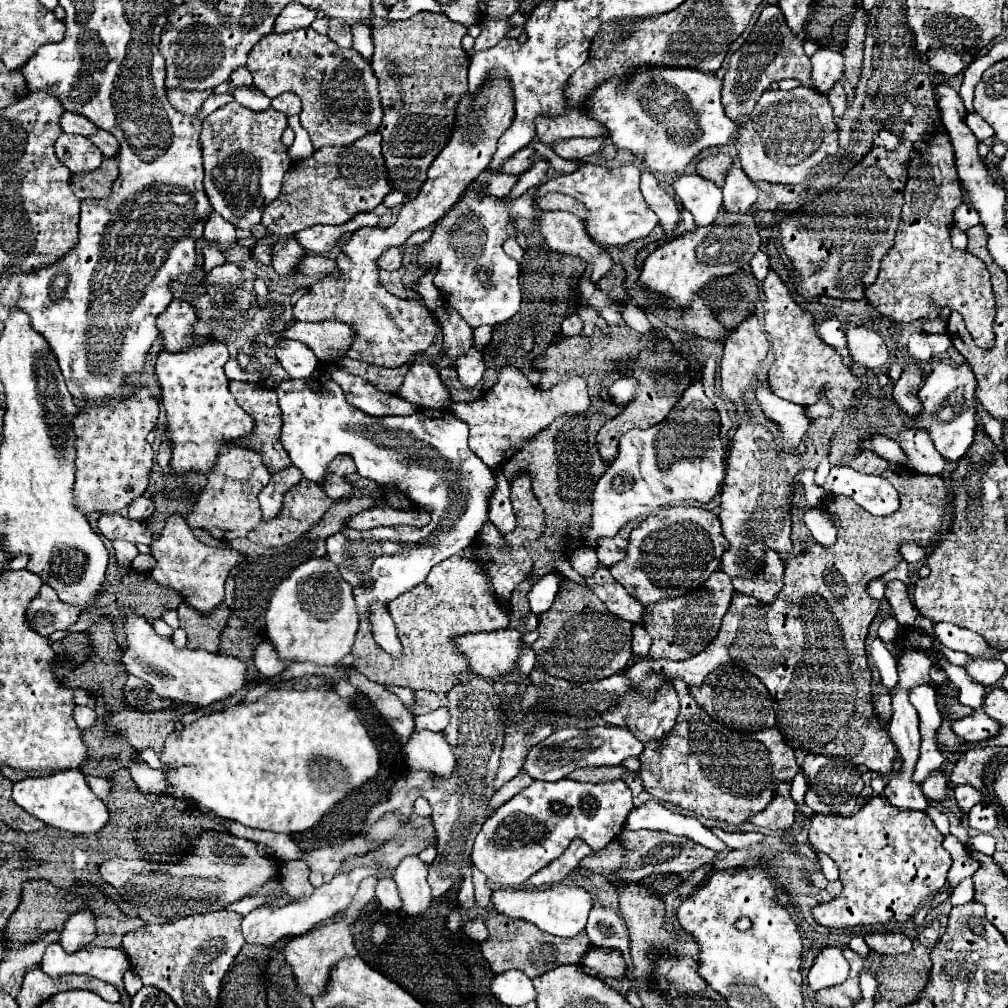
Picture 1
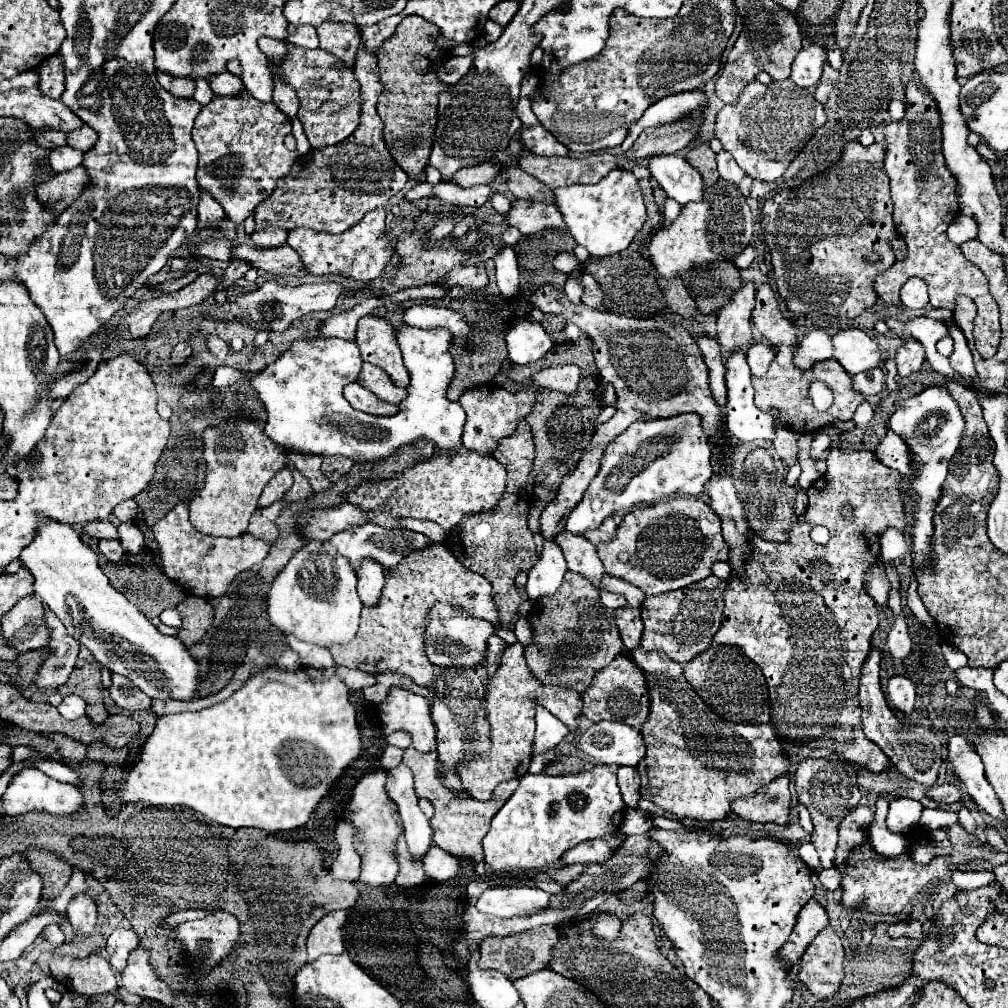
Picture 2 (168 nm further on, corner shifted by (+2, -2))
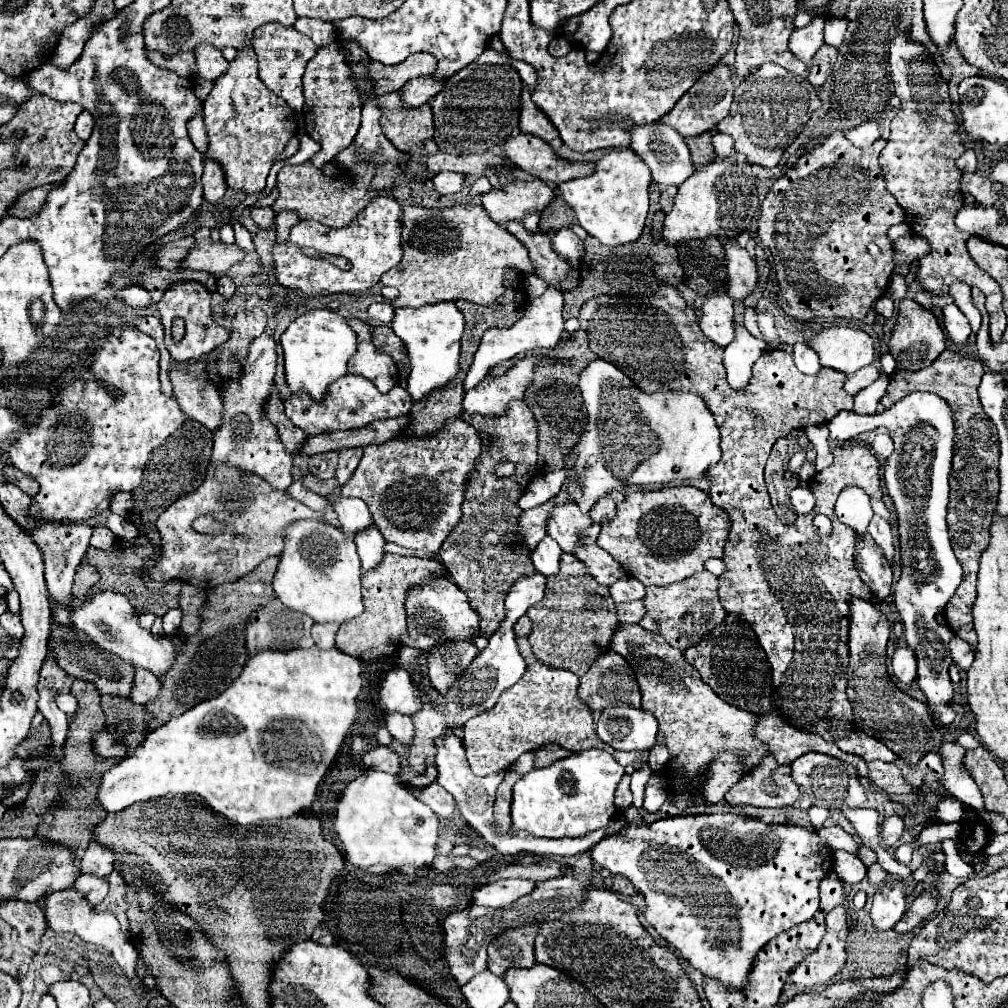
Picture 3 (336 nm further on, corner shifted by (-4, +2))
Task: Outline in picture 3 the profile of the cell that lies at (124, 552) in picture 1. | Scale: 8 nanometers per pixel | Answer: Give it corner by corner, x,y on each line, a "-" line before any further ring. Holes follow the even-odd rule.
101,525
101,527
95,527
93,529
93,537
91,537
91,545
95,547
95,549
111,549
113,545
115,545
115,541
117,541
117,537
115,537
115,533
109,529
109,527
105,527
105,525

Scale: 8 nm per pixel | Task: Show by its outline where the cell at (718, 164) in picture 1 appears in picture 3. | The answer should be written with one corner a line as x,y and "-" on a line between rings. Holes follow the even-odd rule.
703,133
699,137
689,137
685,139
687,147
691,151
691,159
693,165
697,169
701,169
703,165
709,165
711,161
715,161
715,151
713,151
713,143
711,143
711,133

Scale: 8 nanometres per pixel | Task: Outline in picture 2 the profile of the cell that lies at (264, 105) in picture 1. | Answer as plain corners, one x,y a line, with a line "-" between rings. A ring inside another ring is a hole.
223,69
221,73
211,73
207,81
209,81
209,87
213,89
215,95
239,93
239,89
243,87
243,81
239,77
235,77
233,73
229,73
227,69

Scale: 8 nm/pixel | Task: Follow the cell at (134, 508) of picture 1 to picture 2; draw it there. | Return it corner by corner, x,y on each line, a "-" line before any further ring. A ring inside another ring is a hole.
127,499
127,501
119,503
119,505
115,505
115,509
113,509
113,515
121,523
131,523
133,517
135,517
135,513
137,513
137,503
133,499

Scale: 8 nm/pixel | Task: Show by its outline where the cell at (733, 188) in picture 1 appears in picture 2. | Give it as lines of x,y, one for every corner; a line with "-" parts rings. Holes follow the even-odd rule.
725,149
721,153
717,153
717,169
719,169
719,175
729,183
739,183
745,177
741,167
735,163
733,155

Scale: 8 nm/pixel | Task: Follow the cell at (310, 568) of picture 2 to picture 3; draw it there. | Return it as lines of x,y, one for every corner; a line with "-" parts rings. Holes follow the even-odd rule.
297,521
285,531
285,549
281,553
281,561
277,573
273,577
275,597
291,611
299,611
309,615
315,623
337,623
343,625
359,613
363,613
363,597
361,597
361,563
353,543
353,537
343,535
337,527
329,523
315,521

